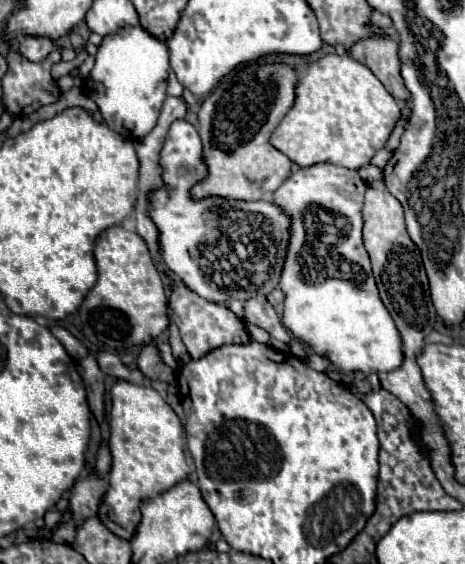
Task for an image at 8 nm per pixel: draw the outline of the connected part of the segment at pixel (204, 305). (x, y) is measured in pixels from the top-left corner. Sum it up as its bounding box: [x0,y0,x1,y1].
[169,280,251,360]

